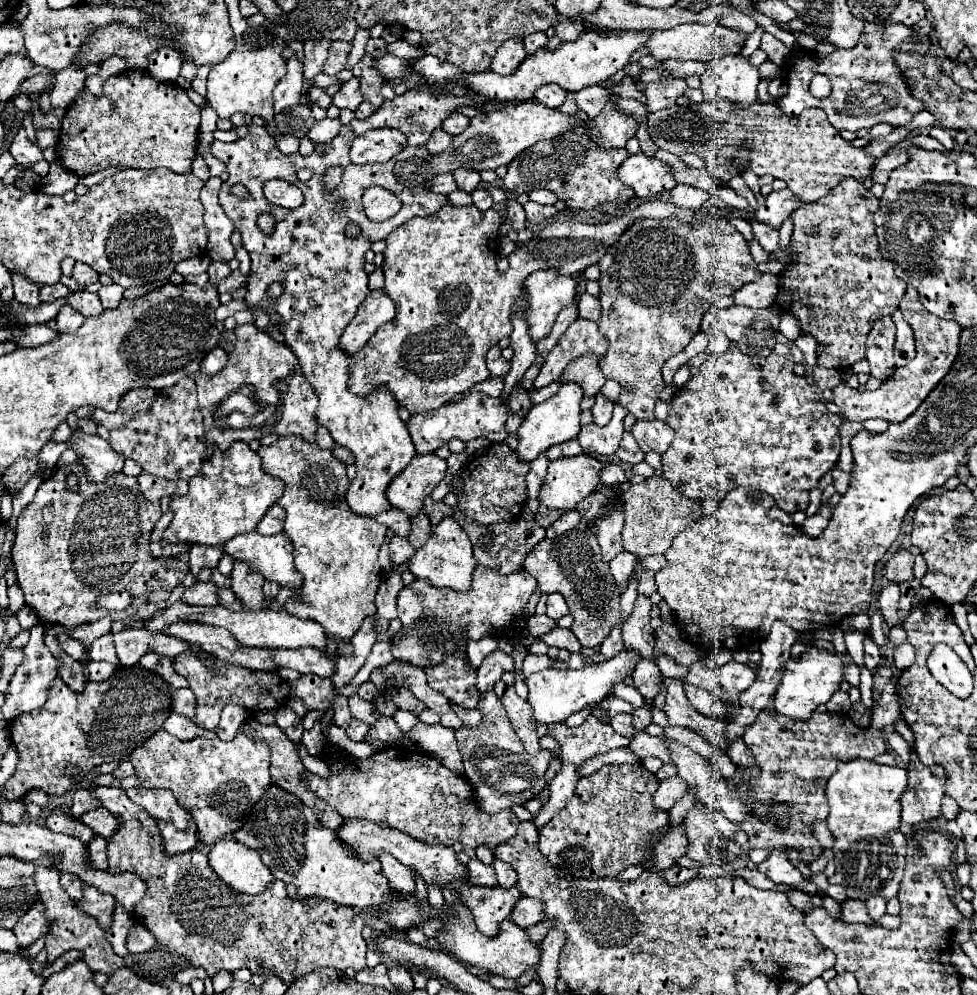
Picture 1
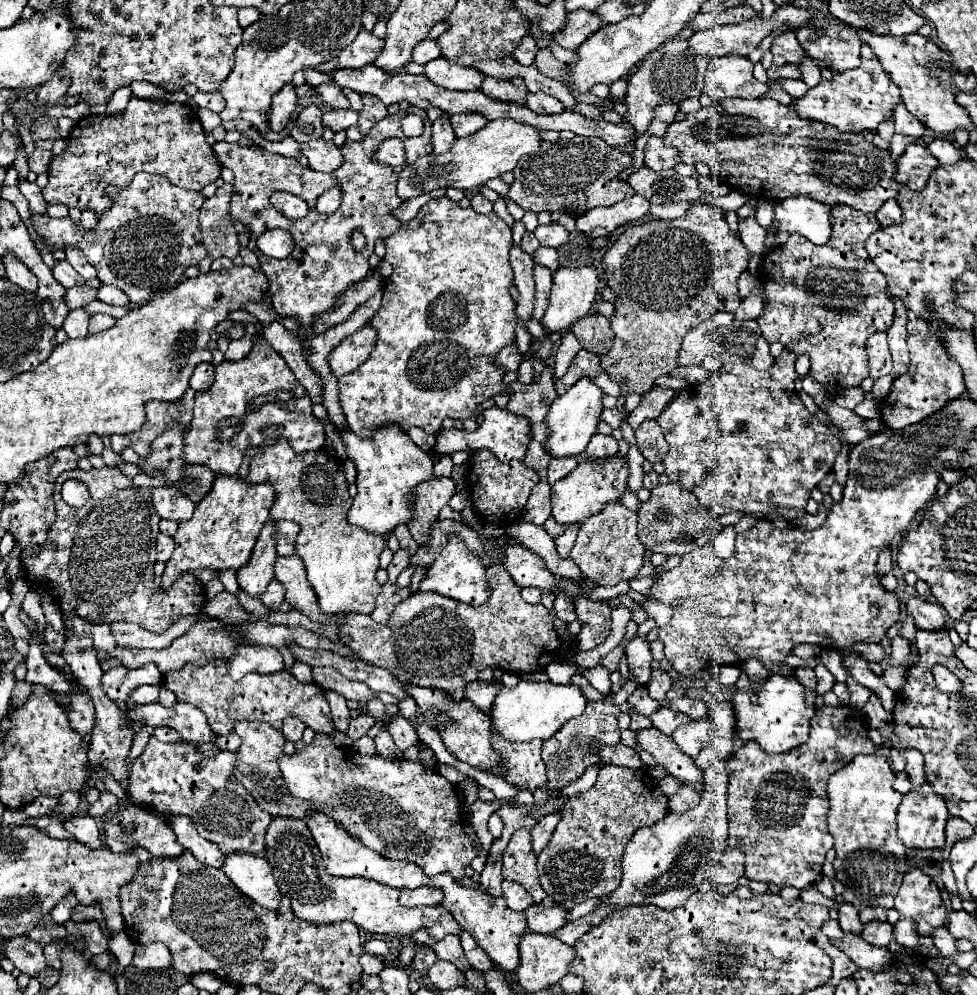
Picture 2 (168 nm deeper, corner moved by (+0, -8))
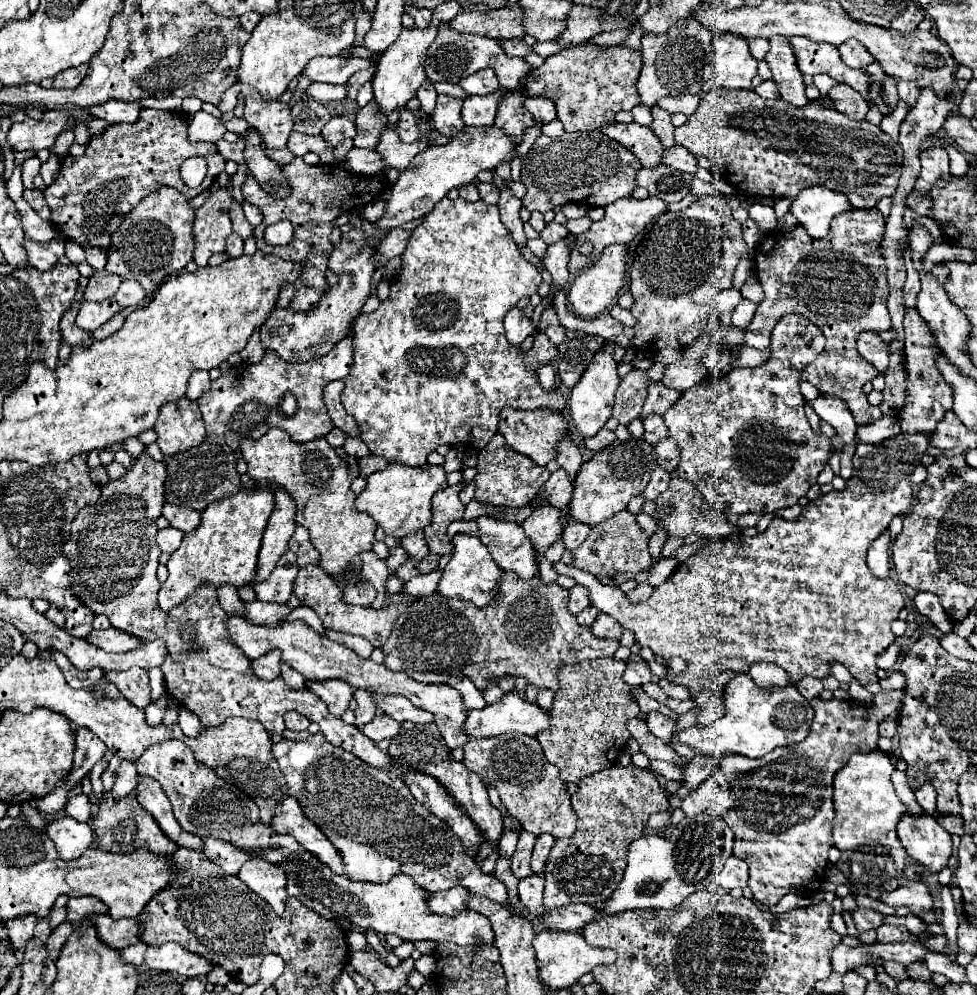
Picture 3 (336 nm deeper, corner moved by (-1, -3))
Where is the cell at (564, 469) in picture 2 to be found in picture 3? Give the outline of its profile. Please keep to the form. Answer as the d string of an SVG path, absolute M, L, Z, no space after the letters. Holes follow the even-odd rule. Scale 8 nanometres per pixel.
M561 467L551 473L551 477L543 485L543 489L549 495L549 505L553 505L557 509L565 509L569 505L569 499L571 499L571 493L573 493L573 485L569 481L569 475Z

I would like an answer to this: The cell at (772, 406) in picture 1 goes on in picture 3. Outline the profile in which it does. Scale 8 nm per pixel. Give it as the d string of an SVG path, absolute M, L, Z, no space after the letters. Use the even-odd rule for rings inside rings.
M785 315L779 321L779 325L775 325L775 329L773 329L773 335L771 335L771 359L767 363L763 363L763 365L759 365L755 369L751 369L751 367L735 367L731 373L727 373L725 377L719 377L719 379L715 379L711 383L709 381L701 381L699 385L695 385L689 391L681 393L679 401L663 415L663 421L665 421L667 429L669 429L669 437L677 443L677 447L681 451L677 475L681 479L687 479L687 481L695 483L695 487L699 487L699 491L707 497L707 501L713 507L717 507L719 511L723 511L723 515L727 517L727 521L733 523L733 525L737 525L737 527L753 527L759 521L761 515L773 513L775 509L785 509L785 507L795 505L801 497L807 495L809 487L817 483L819 473L823 471L823 467L827 465L827 461L833 455L833 441L829 437L825 437L823 433L815 433L813 427L811 427L811 423L809 423L809 419L805 417L805 411L803 411L805 399L803 399L803 395L799 391L799 375L801 375L803 367L809 365L823 351L823 347L825 347L825 335L823 335L823 331L819 327L815 327L815 325L809 325L809 323L811 321L803 319L801 315Z

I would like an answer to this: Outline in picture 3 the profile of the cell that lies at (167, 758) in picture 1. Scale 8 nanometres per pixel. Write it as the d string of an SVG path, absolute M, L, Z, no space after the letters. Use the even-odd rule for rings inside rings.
M167 741L149 747L137 759L137 771L139 775L153 777L161 783L165 795L173 805L173 813L179 825L189 833L229 841L237 849L245 851L277 849L295 853L299 849L299 843L291 835L279 835L273 831L271 823L259 823L259 807L255 807L255 801L243 795L243 791L227 783L223 777L215 775L211 767L203 767L197 759L193 759L191 749L185 743Z

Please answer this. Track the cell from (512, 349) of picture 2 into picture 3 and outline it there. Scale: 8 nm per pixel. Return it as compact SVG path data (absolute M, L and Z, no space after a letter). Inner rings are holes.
M513 307L507 317L505 317L505 331L507 331L507 341L515 347L519 347L529 335L533 335L535 327L527 317L523 317L519 307Z

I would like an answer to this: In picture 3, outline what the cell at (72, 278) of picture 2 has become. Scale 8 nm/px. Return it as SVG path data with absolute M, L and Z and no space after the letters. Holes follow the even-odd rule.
M25 239L25 249L29 263L39 271L49 271L59 263L59 259L65 255L65 241L63 239L51 239L49 243L35 243Z

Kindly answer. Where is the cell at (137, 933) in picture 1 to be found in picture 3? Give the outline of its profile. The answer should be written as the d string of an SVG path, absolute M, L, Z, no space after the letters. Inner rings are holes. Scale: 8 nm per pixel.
M177 943L147 947L145 965L151 969L157 969L157 971L175 971L185 977L207 975L213 969L213 965L207 959L183 949Z

